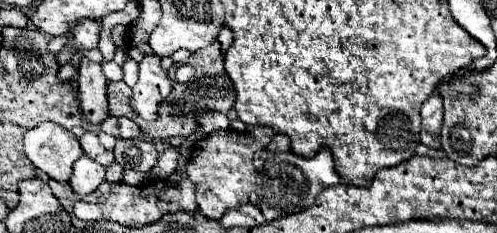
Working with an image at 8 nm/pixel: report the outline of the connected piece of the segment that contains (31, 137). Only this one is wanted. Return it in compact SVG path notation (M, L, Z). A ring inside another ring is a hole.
M44 121L26 131L24 151L34 167L56 181L68 181L72 177L74 161L82 155L76 135L52 121Z

